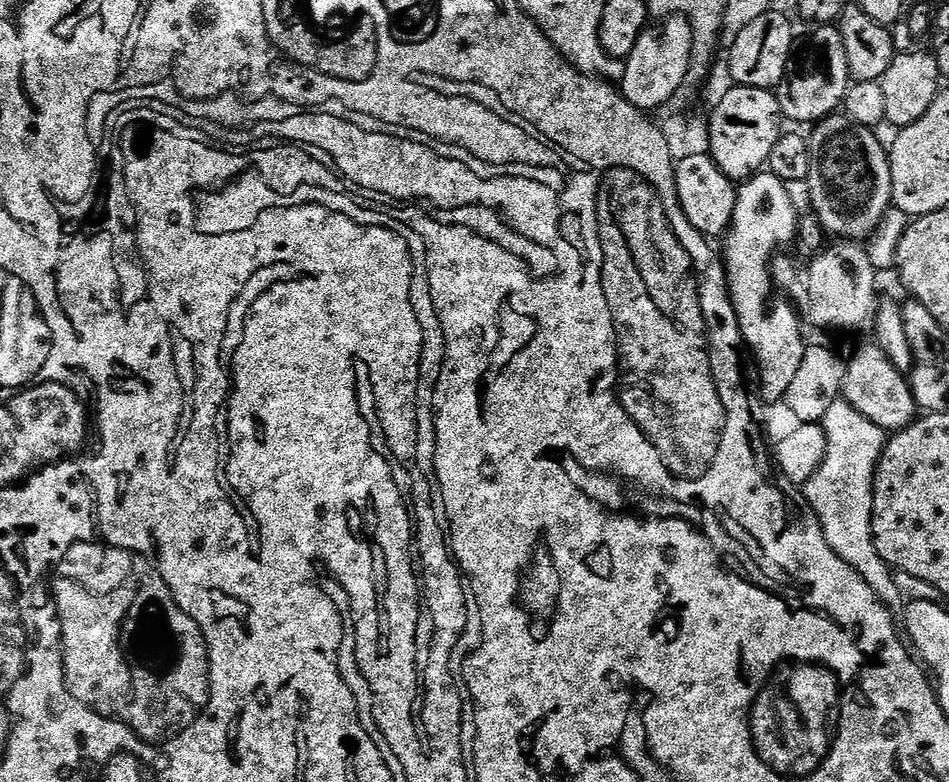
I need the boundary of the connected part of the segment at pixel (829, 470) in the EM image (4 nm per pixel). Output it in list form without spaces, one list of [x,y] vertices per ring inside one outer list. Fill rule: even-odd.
[[[836,398],[828,408],[822,421],[827,438],[825,456],[818,470],[802,486],[802,492],[811,511],[815,514],[820,527],[823,530],[827,545],[844,562],[859,574],[860,577],[871,588],[882,588],[888,586],[894,599],[898,600],[902,596],[902,590],[894,575],[893,569],[885,563],[881,555],[878,554],[876,543],[873,538],[873,482],[876,477],[876,466],[887,444],[888,434],[880,426],[875,426],[864,414],[859,414],[843,398]]]

